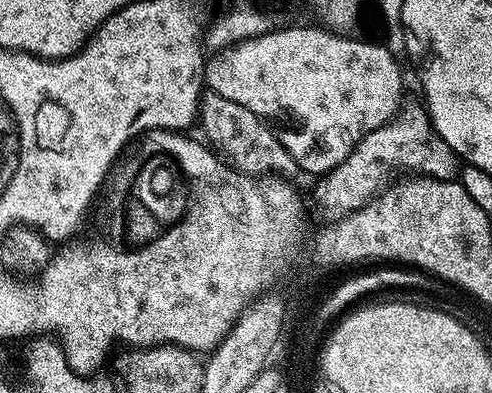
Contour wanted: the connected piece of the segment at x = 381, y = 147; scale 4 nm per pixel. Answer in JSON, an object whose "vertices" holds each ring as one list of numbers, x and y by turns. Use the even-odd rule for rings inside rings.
{"vertices":[[406,98,388,122,365,134,338,167,316,182,317,201,332,217,358,211,382,190,387,181,384,177,395,169,411,169,410,172,449,182,460,178,461,160,449,145,440,142,426,106,417,101]]}

